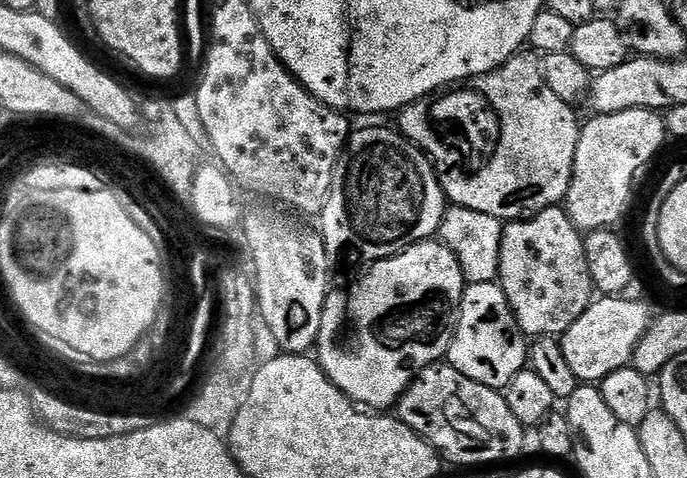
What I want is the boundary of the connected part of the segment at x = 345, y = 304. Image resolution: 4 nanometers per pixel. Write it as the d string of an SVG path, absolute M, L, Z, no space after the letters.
M436 238L411 244L410 247L397 252L395 256L376 261L365 272L368 273L357 284L352 284L341 292L329 291L322 310L322 326L318 326L314 359L320 365L320 369L330 378L330 382L334 382L334 386L338 386L338 390L342 390L342 394L346 394L353 404L363 406L368 410L392 410L399 405L400 395L412 385L419 372L426 370L431 364L441 363L447 357L448 348L452 345L452 333L456 330L456 318L460 314L460 303L464 297L466 281L462 274L462 266L458 266L458 258L454 258L451 250Z

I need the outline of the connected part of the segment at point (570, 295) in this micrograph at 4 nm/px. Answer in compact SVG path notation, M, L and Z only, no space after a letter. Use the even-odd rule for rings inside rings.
M563 207L547 208L529 220L514 220L505 223L500 251L500 289L510 302L510 310L525 337L563 336L578 318L592 305L594 287L587 265L584 236L569 218Z

